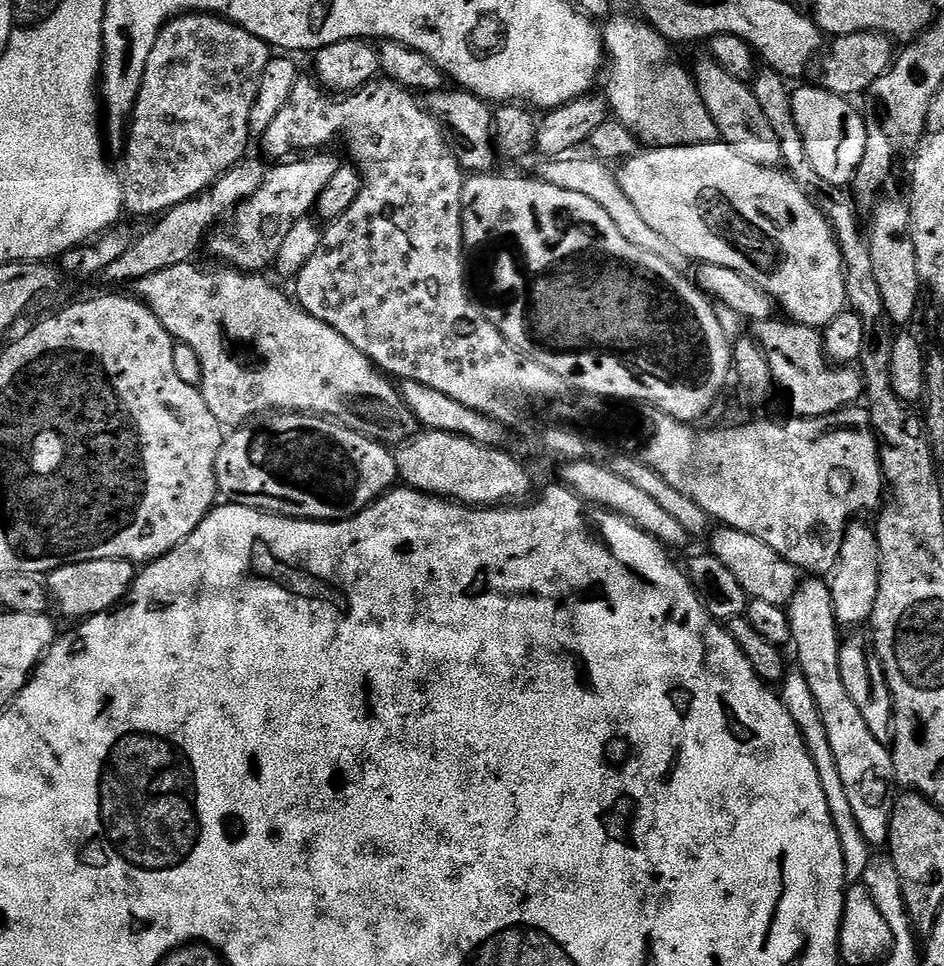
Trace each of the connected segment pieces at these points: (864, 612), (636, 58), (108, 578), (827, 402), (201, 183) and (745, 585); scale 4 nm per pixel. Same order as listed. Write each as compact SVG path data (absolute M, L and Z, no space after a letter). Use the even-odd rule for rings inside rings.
M859 523L849 524L842 542L840 563L836 565L830 580L836 623L844 630L859 629L871 621L874 602L880 589L880 547L876 530L871 523Z
M633 16L614 21L602 32L611 59L612 56L616 59L604 90L613 117L650 150L715 143L719 139L717 127L689 69L687 72L682 65L676 64L672 57L674 48L667 37L647 20Z
M98 558L90 562L78 562L77 564L67 564L61 568L55 568L53 572L47 573L46 583L48 594L53 605L60 607L60 612L64 616L69 616L72 622L80 622L90 616L97 616L103 612L110 612L123 601L132 588L136 580L137 565L131 560L115 560L114 558Z
M787 318L757 320L754 328L772 367L772 383L788 399L792 416L825 416L853 407L865 395L863 375L855 367L833 363L825 351L821 329L793 324Z
M194 12L191 14L185 14L183 16L177 16L174 20L169 20L164 25L163 30L158 34L158 42L154 42L154 50L150 50L150 58L146 58L146 74L144 75L144 81L142 82L142 90L138 94L136 99L136 111L130 121L130 131L126 136L126 151L123 153L122 159L124 159L124 172L122 168L122 176L124 182L124 210L130 217L132 216L152 216L151 218L159 217L161 214L169 212L174 206L178 206L182 202L186 202L190 198L194 198L200 192L205 192L211 184L213 184L218 178L222 178L222 174L226 174L234 165L240 163L249 155L248 152L248 140L253 139L252 131L250 130L250 110L254 110L254 98L258 98L258 86L262 82L262 73L266 71L266 66L272 61L274 52L273 49L262 38L250 35L246 29L242 26L238 26L232 20L229 20L223 16L213 16L207 12Z
M723 526L717 527L711 533L712 540L711 555L718 558L718 562L723 562L738 582L742 582L742 590L746 590L748 597L762 602L774 602L781 606L787 606L794 598L796 585L800 583L801 573L782 554L770 550L766 542L761 542L759 538L754 538L754 534L742 534L742 530L734 530Z

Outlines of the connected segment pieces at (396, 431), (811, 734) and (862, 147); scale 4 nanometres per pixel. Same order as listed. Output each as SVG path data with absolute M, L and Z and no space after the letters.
M192 262L179 264L149 276L143 276L140 280L135 281L134 292L139 299L143 300L152 309L152 313L162 322L164 329L172 335L173 341L185 344L191 350L194 350L194 354L197 355L198 362L201 364L200 392L204 396L206 406L210 406L210 414L214 414L214 418L218 418L221 426L239 426L265 412L283 410L286 412L307 412L313 416L328 416L366 438L389 446L407 444L413 436L417 435L418 421L416 415L412 413L410 406L404 401L404 396L400 393L399 387L385 373L381 372L371 360L367 360L357 348L350 346L350 342L346 342L346 338L342 338L342 334L338 334L338 330L334 330L329 324L323 324L321 320L305 312L299 303L294 302L289 293L288 297L286 293L279 292L267 280L267 275L241 272L239 268L231 266L195 268L194 265L195 263Z
M799 670L789 671L785 676L782 699L786 710L790 710L790 718L794 718L794 722L800 727L800 733L806 742L810 758L814 758L818 778L822 778L822 790L826 790L830 818L834 818L834 826L842 842L845 877L852 882L863 881L867 864L872 860L874 852L866 842L866 838L862 838L862 830L858 830L858 818L854 818L854 810L850 808L850 798L846 798L846 786L842 786L842 774L838 774L838 762L834 762L834 750L830 750L830 738L826 738L826 726L822 726L818 705L814 703L814 694L810 694L810 686L806 684L806 678Z
M800 88L792 92L794 122L802 134L808 161L812 169L826 182L844 188L856 178L856 171L866 154L868 121L865 113L855 108L851 99L839 96L825 88Z

